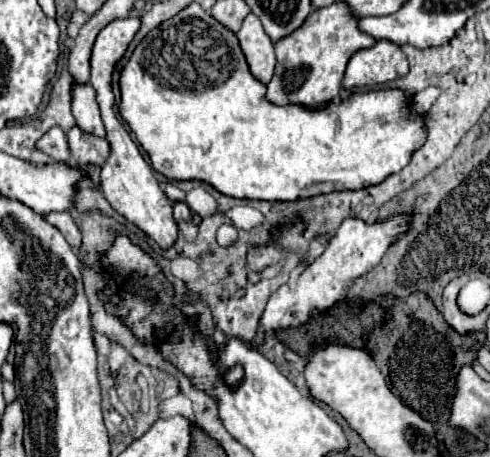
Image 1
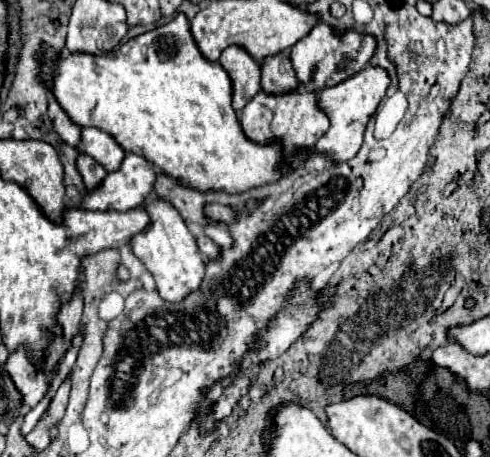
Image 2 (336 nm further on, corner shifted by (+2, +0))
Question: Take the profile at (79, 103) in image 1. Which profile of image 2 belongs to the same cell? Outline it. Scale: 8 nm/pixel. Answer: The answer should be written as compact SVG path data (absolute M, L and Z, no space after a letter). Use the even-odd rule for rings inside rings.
M92 127L82 129L80 153L86 153L92 159L96 159L96 163L100 163L108 173L120 169L120 163L126 155L122 147L108 133Z

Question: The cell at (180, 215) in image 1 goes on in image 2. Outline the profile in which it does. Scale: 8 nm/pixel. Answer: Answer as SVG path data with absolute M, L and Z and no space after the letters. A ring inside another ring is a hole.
M206 235L198 237L198 249L202 251L202 255L206 255L210 261L218 259L220 255L220 247L216 247L216 243L212 243L212 239L208 239Z

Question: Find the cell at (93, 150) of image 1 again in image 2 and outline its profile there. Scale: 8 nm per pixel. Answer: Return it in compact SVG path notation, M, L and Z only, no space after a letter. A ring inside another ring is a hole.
M80 155L78 157L78 171L84 177L84 185L88 191L94 191L96 187L100 187L100 183L104 181L104 167L100 167L92 157L88 155Z

